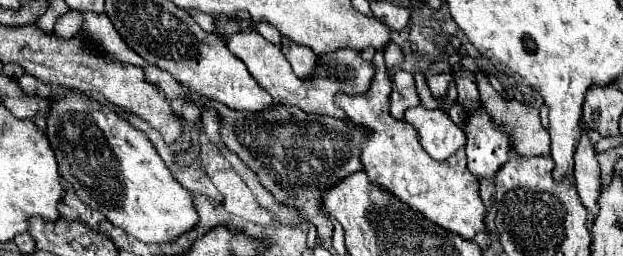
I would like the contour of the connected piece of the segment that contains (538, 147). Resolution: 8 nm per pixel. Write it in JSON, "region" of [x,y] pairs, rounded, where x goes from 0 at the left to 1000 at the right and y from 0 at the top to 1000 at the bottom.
{"region":[[[767,289],[767,352],[770,391],[799,477],[819,508],[819,539],[825,539],[825,609],[851,617],[851,609],[876,609],[883,586],[880,508],[867,484],[864,430],[844,414],[838,398],[819,391],[806,398],[806,375],[787,336],[787,320]]]}

